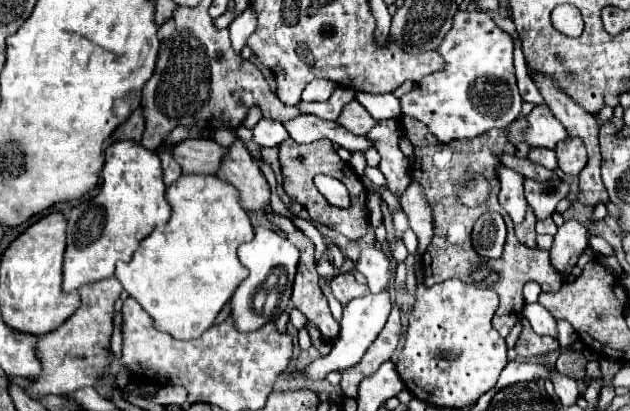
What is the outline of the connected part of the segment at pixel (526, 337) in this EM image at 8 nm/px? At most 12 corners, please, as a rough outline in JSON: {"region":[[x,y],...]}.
{"region":[[524,318],[524,332],[514,346],[518,356],[532,358],[558,350],[558,340],[540,336]]}

